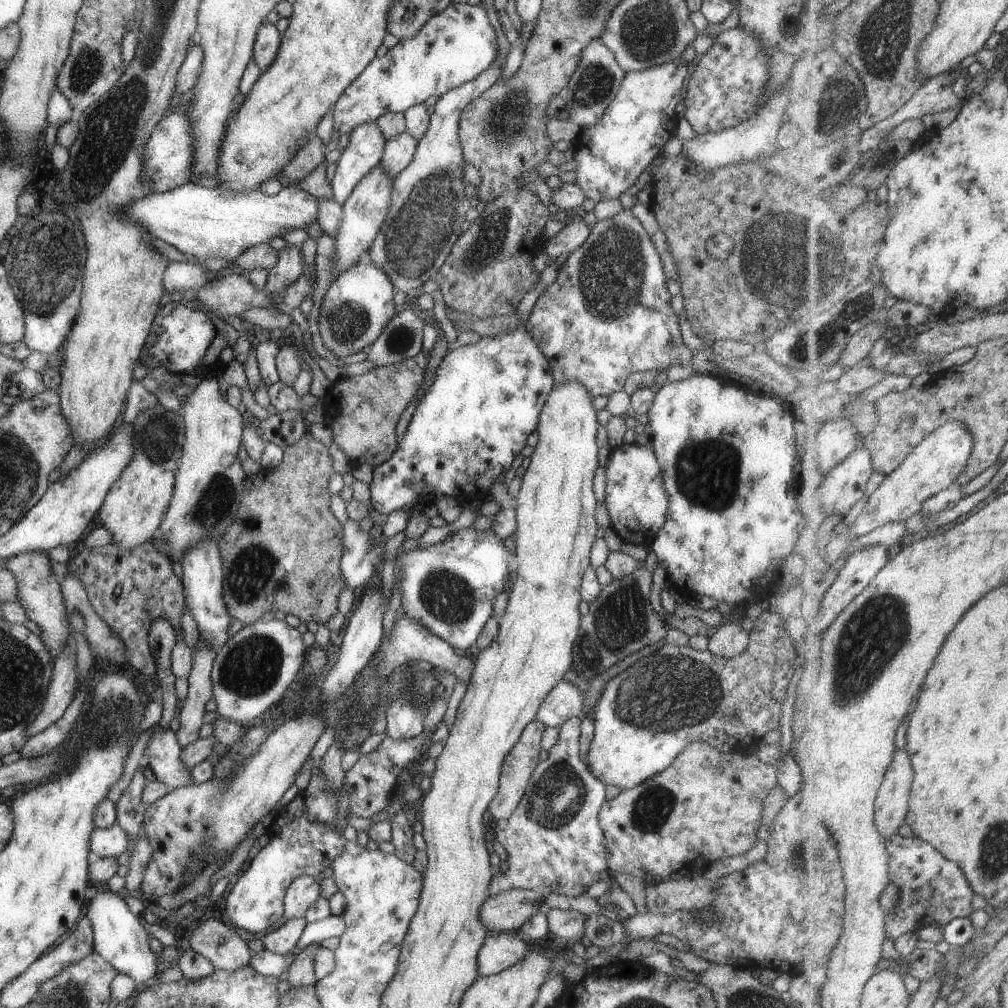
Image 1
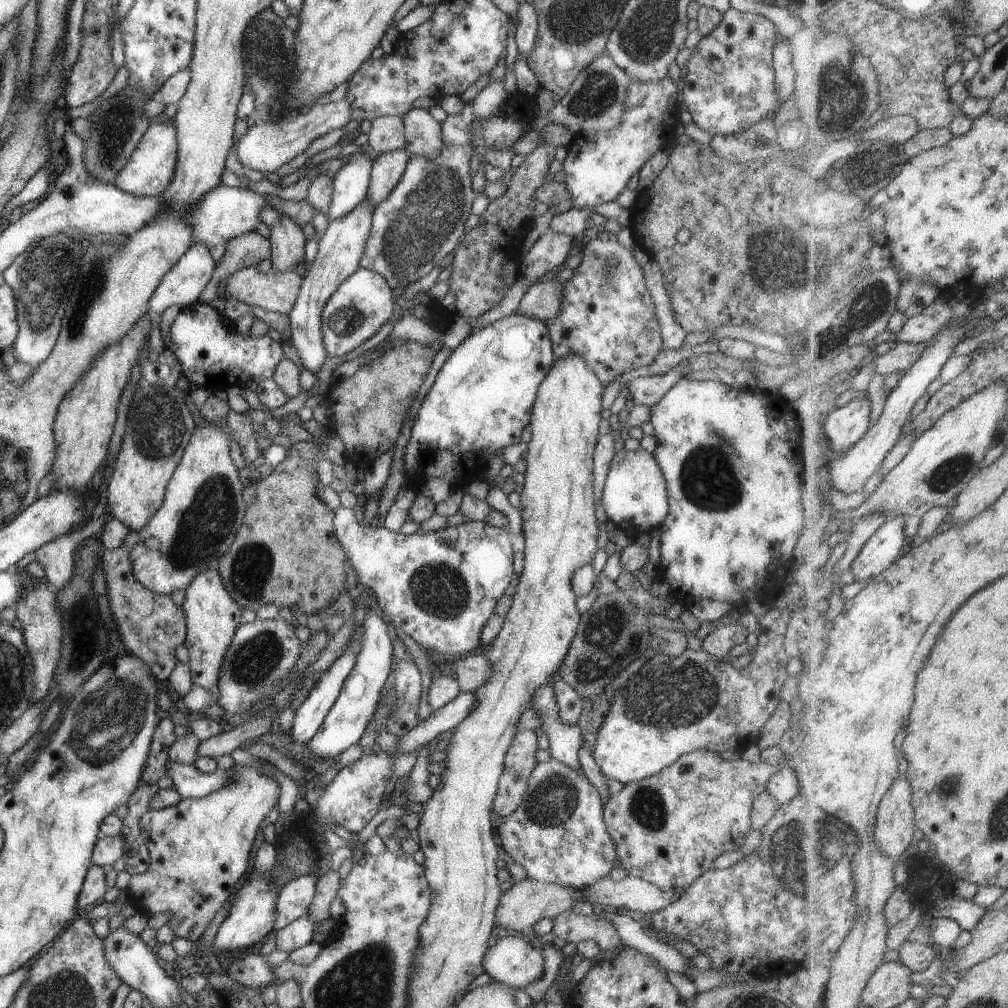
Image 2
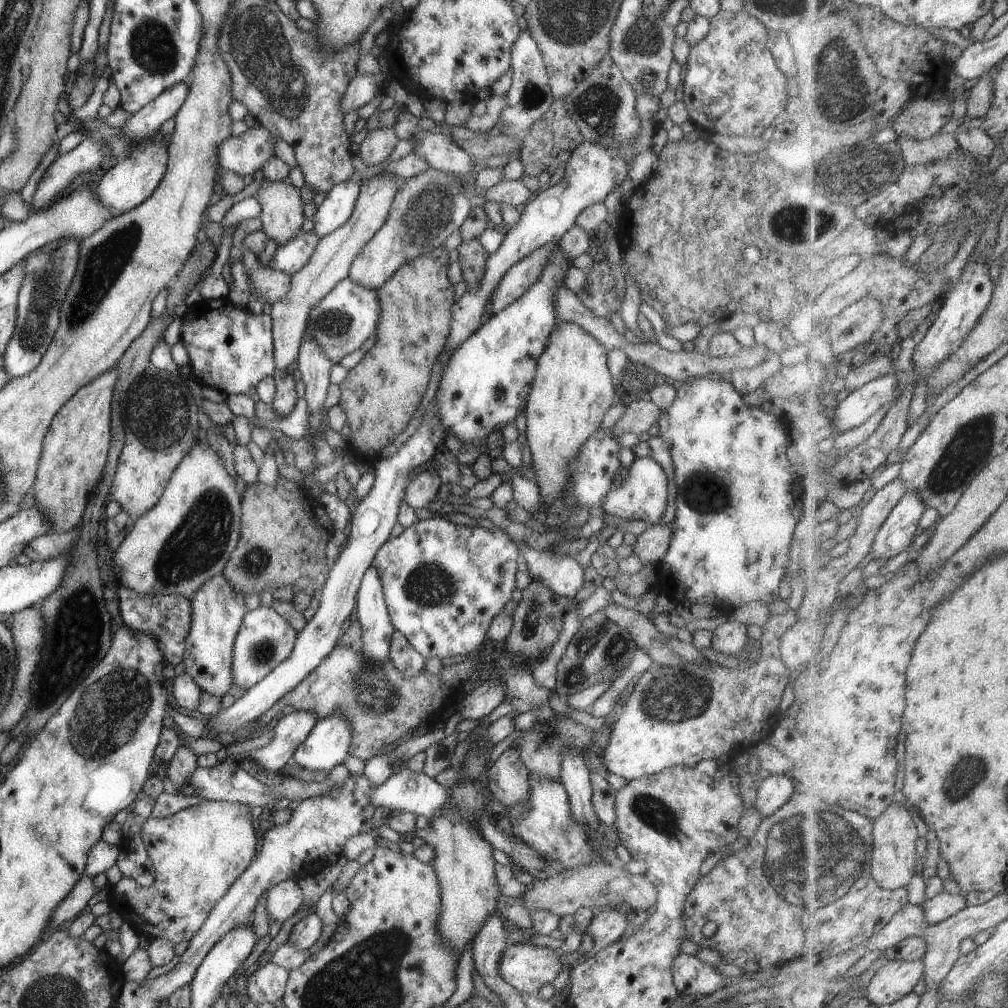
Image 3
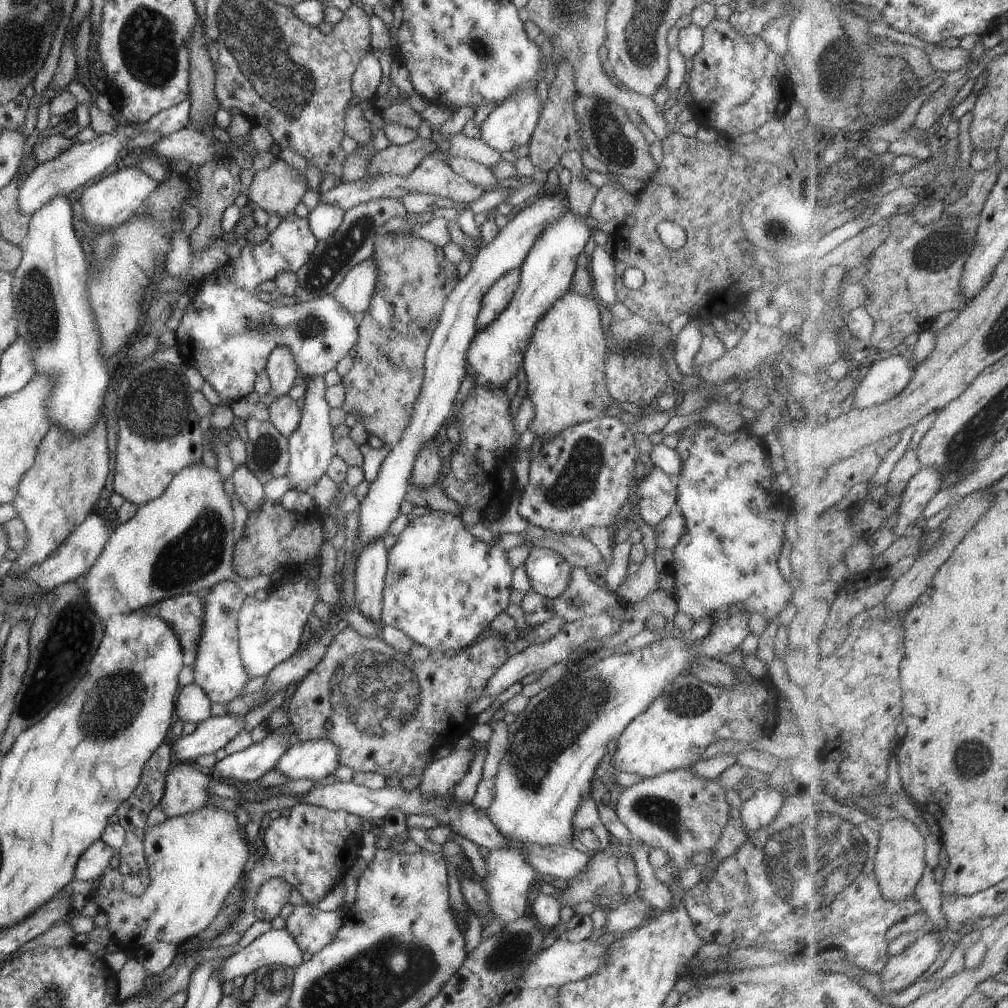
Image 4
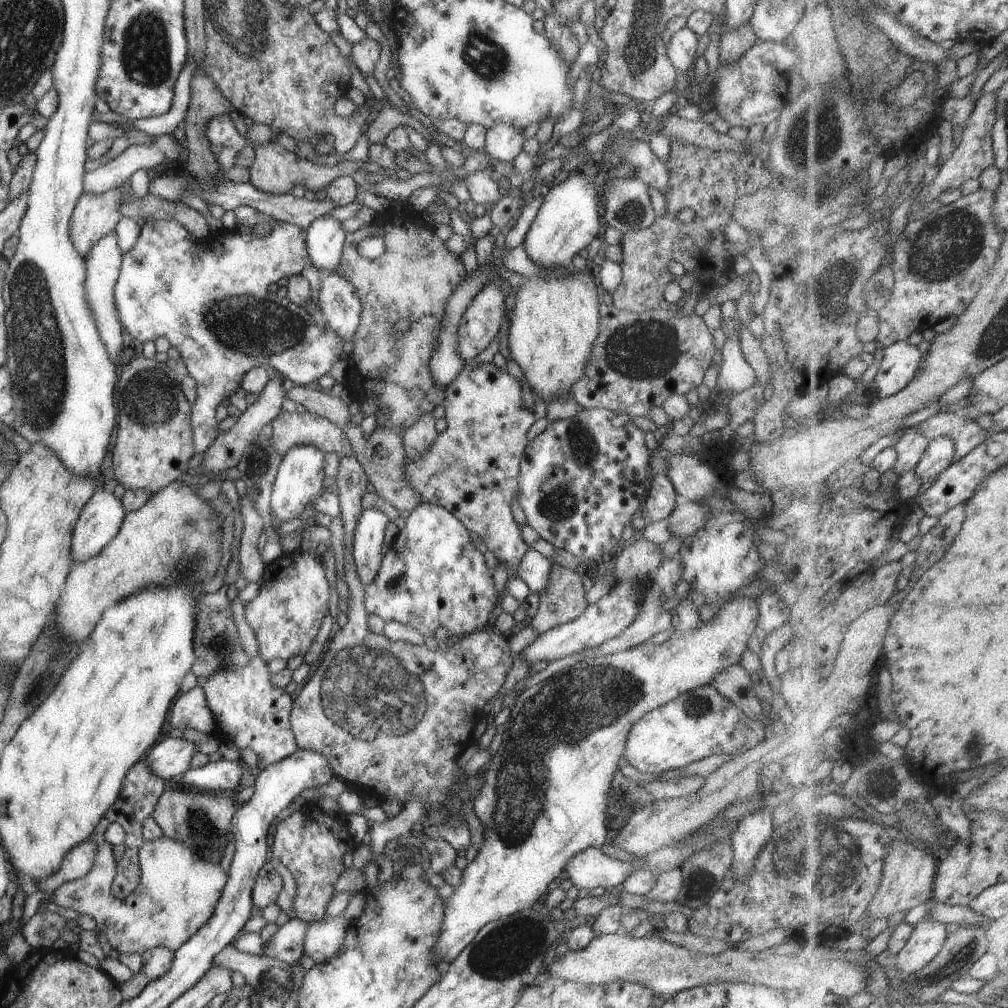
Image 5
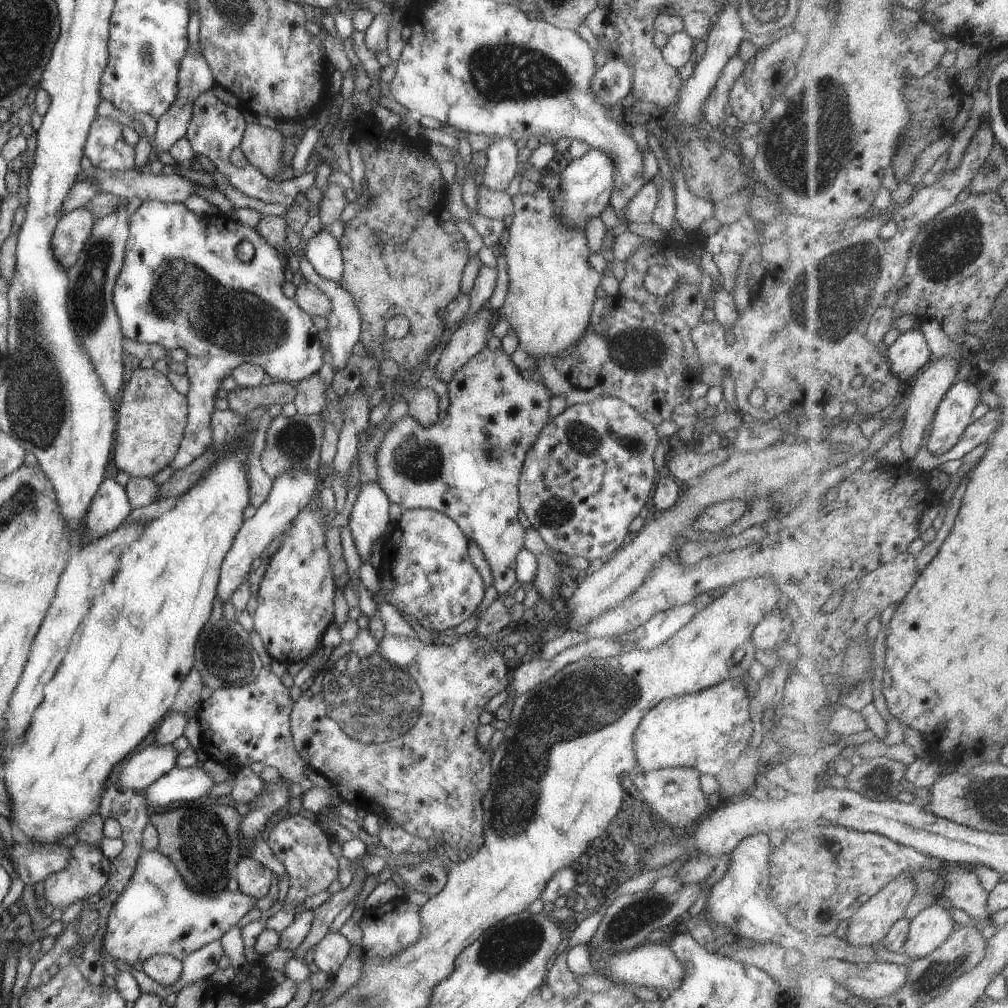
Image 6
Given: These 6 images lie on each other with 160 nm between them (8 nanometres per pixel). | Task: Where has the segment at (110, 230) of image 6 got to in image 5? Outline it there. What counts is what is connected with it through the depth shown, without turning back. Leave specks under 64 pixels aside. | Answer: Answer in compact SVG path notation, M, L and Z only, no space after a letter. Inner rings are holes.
M109 231L104 237L101 237L89 250L85 256L84 265L86 268L86 280L84 289L86 292L86 303L89 305L91 314L96 322L96 327L105 345L110 361L114 361L123 343L123 329L120 328L116 306L114 305L114 284L118 277L122 254L118 249L116 234Z

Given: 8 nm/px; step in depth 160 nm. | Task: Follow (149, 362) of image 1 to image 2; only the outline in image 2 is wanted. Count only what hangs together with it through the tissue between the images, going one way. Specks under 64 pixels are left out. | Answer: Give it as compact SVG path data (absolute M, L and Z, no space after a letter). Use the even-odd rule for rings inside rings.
M195 302L183 307L173 320L168 336L169 342L164 348L169 349L181 365L181 376L185 377L188 384L195 384L198 388L212 391L226 390L230 386L242 387L247 385L247 380L259 382L272 376L275 365L282 359L282 344L272 340L268 335L259 338L250 338L249 335L240 334L231 325L224 323L224 315L205 303Z

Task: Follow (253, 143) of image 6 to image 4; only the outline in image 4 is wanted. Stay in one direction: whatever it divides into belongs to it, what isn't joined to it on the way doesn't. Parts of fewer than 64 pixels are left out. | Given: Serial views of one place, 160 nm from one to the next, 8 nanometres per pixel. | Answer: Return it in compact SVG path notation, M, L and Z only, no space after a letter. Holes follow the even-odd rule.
M417 138L405 145L389 145L384 150L374 152L367 162L366 175L393 174L405 176L415 170L425 154L434 152L437 144L432 140ZM276 157L267 168L253 174L247 198L266 213L283 219L301 201L306 184L301 172Z

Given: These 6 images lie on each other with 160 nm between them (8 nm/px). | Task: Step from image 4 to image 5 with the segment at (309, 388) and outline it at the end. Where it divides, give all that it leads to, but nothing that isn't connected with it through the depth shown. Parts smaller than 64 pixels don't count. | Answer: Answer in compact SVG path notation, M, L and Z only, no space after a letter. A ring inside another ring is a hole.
M313 445L292 446L280 460L270 496L271 518L280 522L299 517L303 508L311 502L323 486L329 486L324 476L324 452Z

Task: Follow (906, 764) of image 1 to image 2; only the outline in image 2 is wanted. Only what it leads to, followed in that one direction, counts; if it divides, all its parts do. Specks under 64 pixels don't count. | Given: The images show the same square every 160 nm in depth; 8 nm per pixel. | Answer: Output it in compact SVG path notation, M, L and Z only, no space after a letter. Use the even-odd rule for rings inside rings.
M906 772L899 773L895 784L881 801L876 820L877 846L895 862L914 843L916 808L912 797L912 784Z

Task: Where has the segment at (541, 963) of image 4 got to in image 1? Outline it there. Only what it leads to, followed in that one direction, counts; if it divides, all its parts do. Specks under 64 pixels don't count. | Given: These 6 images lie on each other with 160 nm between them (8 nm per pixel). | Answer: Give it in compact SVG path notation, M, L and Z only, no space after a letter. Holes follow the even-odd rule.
M503 933L487 934L476 956L476 973L479 977L501 972L520 961L529 950L527 943Z

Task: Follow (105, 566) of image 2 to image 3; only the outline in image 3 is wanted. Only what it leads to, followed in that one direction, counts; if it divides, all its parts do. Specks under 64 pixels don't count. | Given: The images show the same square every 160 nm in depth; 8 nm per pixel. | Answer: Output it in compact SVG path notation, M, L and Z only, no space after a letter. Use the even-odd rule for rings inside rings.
M127 587L117 589L118 610L123 624L132 631L156 638L165 665L175 666L182 661L185 650L184 638L190 627L190 599L177 595L140 595Z

